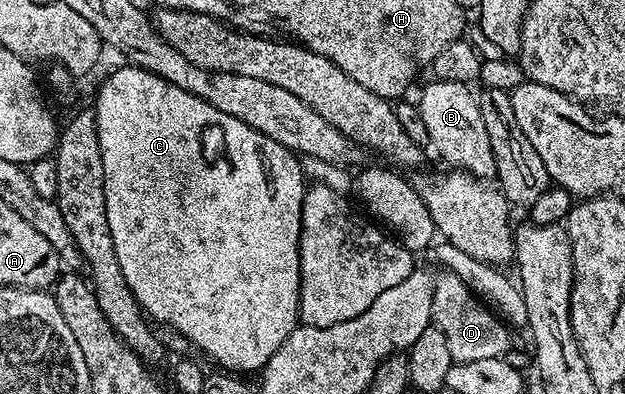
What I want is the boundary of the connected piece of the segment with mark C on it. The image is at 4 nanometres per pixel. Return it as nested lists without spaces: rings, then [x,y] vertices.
[[[124,65],[124,66],[125,66],[125,67],[121,67],[121,68],[119,68],[119,69],[118,69],[118,71],[113,71],[113,72],[111,72],[111,73],[110,73],[110,75],[109,75],[109,76],[107,76],[107,77],[106,77],[106,79],[105,79],[105,80],[103,80],[103,81],[102,81],[102,83],[101,83],[101,88],[99,88],[99,89],[98,89],[98,91],[97,91],[97,107],[96,107],[96,106],[95,106],[95,114],[96,114],[96,116],[97,116],[97,132],[98,132],[98,133],[99,133],[99,149],[100,149],[100,150],[101,150],[101,152],[102,152],[102,153],[103,153],[103,193],[104,193],[104,194],[105,194],[105,200],[106,200],[106,201],[107,201],[107,225],[111,225],[111,241],[115,241],[115,257],[119,257],[119,269],[123,269],[123,277],[124,277],[124,278],[125,278],[125,280],[126,280],[126,281],[127,281],[127,285],[128,285],[128,286],[129,286],[129,288],[130,288],[130,289],[131,289],[131,293],[132,293],[132,294],[133,294],[133,295],[134,295],[134,297],[136,297],[136,298],[137,298],[137,304],[138,304],[138,305],[139,305],[139,306],[141,306],[141,309],[142,309],[142,312],[144,312],[144,314],[145,314],[145,315],[146,315],[146,316],[148,316],[148,318],[149,318],[149,319],[150,319],[150,320],[153,320],[153,321],[155,321],[155,319],[158,319],[158,321],[159,321],[159,322],[161,322],[161,323],[165,323],[165,324],[161,324],[161,325],[164,325],[164,326],[165,326],[165,327],[166,327],[166,328],[169,328],[169,329],[172,329],[172,330],[174,330],[174,331],[177,331],[177,332],[178,332],[178,334],[180,334],[180,335],[182,335],[182,337],[184,337],[184,339],[186,339],[186,341],[188,341],[188,342],[189,342],[189,344],[190,344],[190,345],[192,345],[192,346],[193,346],[193,347],[194,347],[194,348],[196,348],[196,347],[198,347],[198,349],[199,349],[199,350],[201,350],[201,351],[202,351],[202,353],[203,353],[203,354],[205,354],[205,355],[210,355],[210,357],[211,357],[211,358],[213,358],[213,359],[214,359],[214,361],[215,361],[215,362],[217,362],[217,363],[218,363],[218,365],[219,365],[219,366],[221,366],[221,367],[218,367],[218,368],[221,368],[221,369],[224,369],[224,370],[225,370],[225,371],[226,371],[226,372],[229,372],[229,373],[245,373],[245,372],[241,372],[241,371],[254,371],[254,373],[257,373],[257,372],[260,372],[260,371],[261,371],[261,370],[262,370],[262,368],[264,368],[264,365],[265,365],[265,363],[266,363],[266,361],[267,361],[267,360],[268,360],[268,359],[270,359],[270,358],[271,358],[271,357],[272,357],[272,355],[273,355],[273,354],[274,354],[274,353],[275,353],[275,349],[279,349],[279,345],[283,345],[283,341],[287,341],[287,337],[288,337],[288,336],[289,336],[289,335],[290,335],[290,333],[291,333],[291,332],[293,332],[293,329],[294,329],[294,327],[296,327],[296,326],[298,326],[298,323],[299,323],[299,312],[300,312],[300,309],[301,309],[301,266],[300,266],[300,265],[299,265],[299,249],[300,249],[300,248],[301,248],[301,210],[302,210],[302,209],[303,209],[303,201],[304,201],[304,200],[305,200],[305,193],[306,193],[306,190],[307,190],[307,182],[306,182],[306,183],[305,183],[305,175],[304,175],[304,173],[303,173],[303,172],[301,172],[301,163],[302,163],[302,160],[301,160],[301,159],[300,159],[300,158],[297,158],[297,157],[295,157],[295,155],[294,155],[294,152],[291,152],[291,151],[288,151],[288,149],[286,149],[286,148],[285,148],[285,147],[284,147],[284,146],[283,146],[283,145],[279,145],[279,141],[275,141],[275,140],[274,140],[274,139],[272,139],[272,138],[271,138],[271,137],[267,137],[267,136],[266,136],[266,135],[264,135],[264,134],[263,134],[263,133],[259,133],[259,132],[258,132],[258,131],[256,131],[256,130],[255,130],[255,129],[251,129],[251,125],[247,125],[247,124],[246,124],[246,123],[244,123],[244,122],[243,122],[243,121],[239,121],[239,117],[231,117],[231,113],[219,113],[219,109],[215,109],[215,108],[214,108],[214,107],[213,107],[213,106],[211,106],[211,105],[210,105],[210,103],[208,103],[208,102],[207,102],[207,101],[203,101],[203,100],[202,100],[202,99],[200,99],[200,98],[199,98],[199,97],[195,97],[195,96],[194,96],[194,95],[192,95],[192,94],[191,94],[191,93],[187,93],[187,92],[186,92],[186,91],[184,91],[184,90],[183,90],[183,89],[179,89],[179,88],[178,88],[178,87],[176,87],[176,86],[175,86],[175,85],[171,85],[171,84],[170,84],[170,83],[168,83],[168,82],[167,82],[167,81],[166,81],[166,80],[165,80],[165,79],[160,79],[160,77],[158,77],[158,76],[157,76],[157,75],[156,75],[156,74],[155,74],[155,73],[151,73],[151,72],[150,72],[150,71],[145,71],[145,70],[143,70],[143,69],[142,69],[142,67],[135,67],[135,66],[132,66],[132,65]]]

